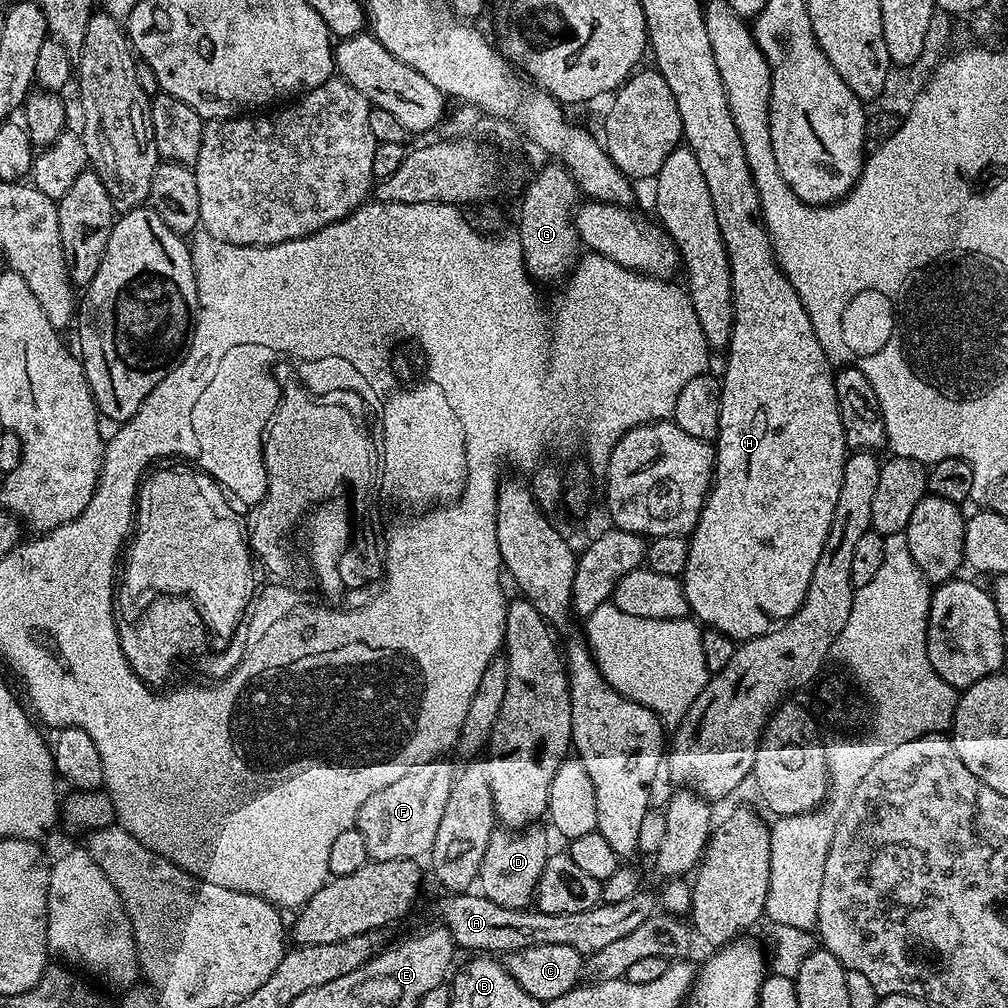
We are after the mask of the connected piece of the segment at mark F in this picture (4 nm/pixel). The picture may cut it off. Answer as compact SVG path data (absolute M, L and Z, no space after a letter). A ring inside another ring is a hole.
M437 758L418 765L410 774L398 778L390 786L378 790L378 794L370 794L356 816L356 827L360 829L362 838L366 841L369 861L373 860L414 860L420 856L427 857L434 846L434 837L438 835L438 825L442 822L442 813L446 811L446 801L452 793L454 768L447 764L447 759Z

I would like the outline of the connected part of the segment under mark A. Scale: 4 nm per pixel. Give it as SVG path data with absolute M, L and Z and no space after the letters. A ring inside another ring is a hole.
M647 890L635 892L623 902L595 904L590 910L582 910L578 914L546 914L531 907L510 909L509 906L500 906L479 894L450 894L446 898L444 905L440 908L439 923L452 935L452 943L457 949L469 948L469 953L472 954L500 954L496 952L507 954L526 950L526 946L571 946L572 949L578 950L581 956L587 958L593 956L598 950L604 949L617 938L623 938L625 934L638 930L638 926L642 926L642 922L649 920L658 908L657 897L653 893L651 896Z

